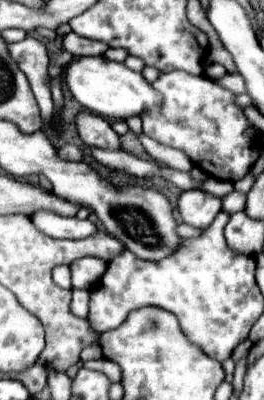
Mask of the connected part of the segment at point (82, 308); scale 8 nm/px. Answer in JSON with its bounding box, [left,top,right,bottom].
[72,288,90,318]

